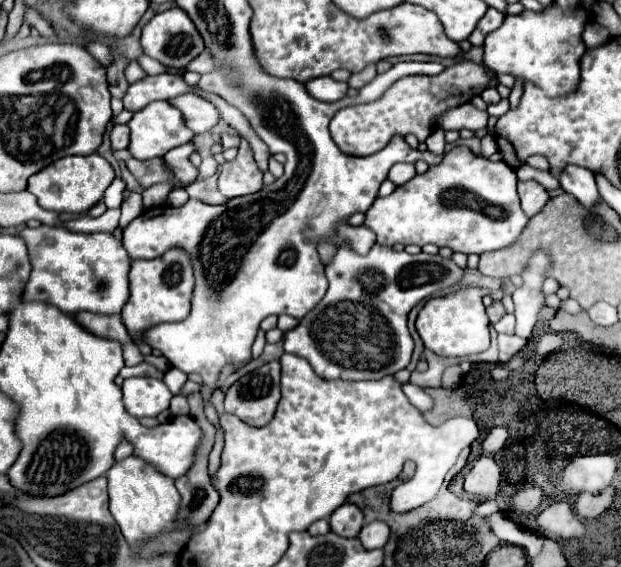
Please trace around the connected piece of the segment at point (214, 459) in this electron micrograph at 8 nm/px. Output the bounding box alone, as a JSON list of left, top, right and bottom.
[208,429,223,477]

